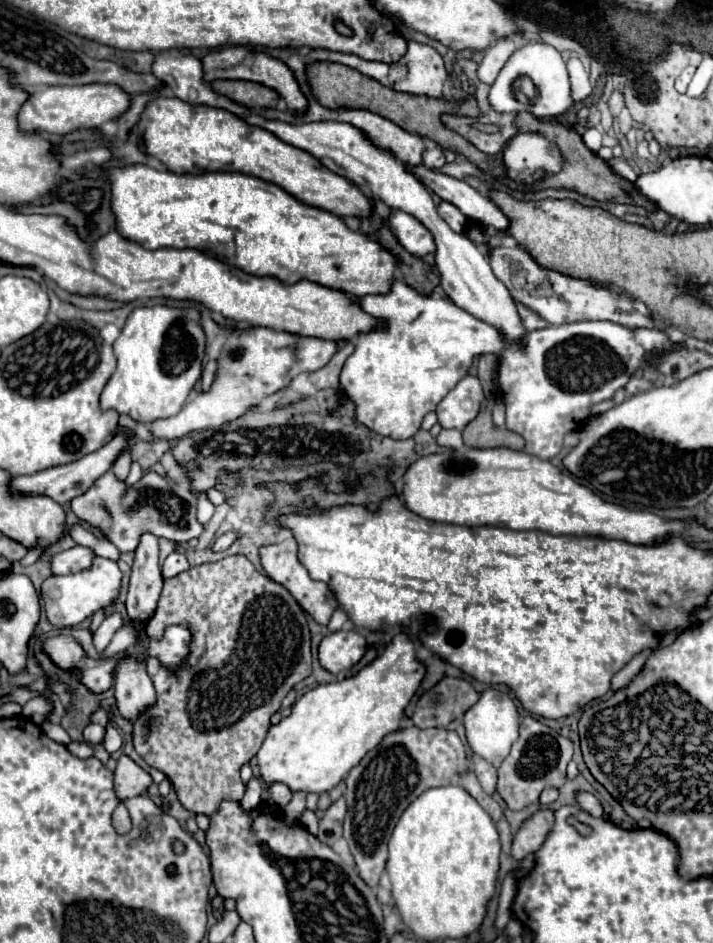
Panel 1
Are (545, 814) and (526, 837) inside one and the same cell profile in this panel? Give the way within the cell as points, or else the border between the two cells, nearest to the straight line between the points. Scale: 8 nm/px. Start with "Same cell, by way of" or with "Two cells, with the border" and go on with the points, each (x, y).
Same cell, by way of (538, 824)

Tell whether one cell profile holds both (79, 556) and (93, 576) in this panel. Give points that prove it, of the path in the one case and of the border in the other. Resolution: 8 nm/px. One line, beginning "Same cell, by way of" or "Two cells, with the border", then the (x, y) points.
Two cells, with the border (52, 575), (62, 576), (76, 574), (78, 571), (88, 569), (88, 567), (91, 567), (93, 558), (95, 556)

